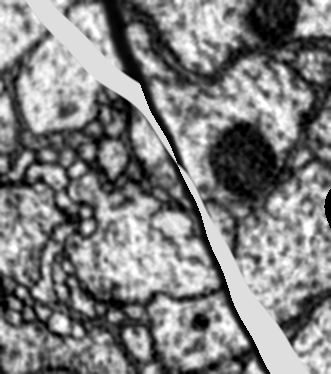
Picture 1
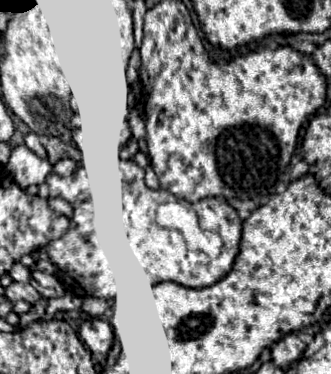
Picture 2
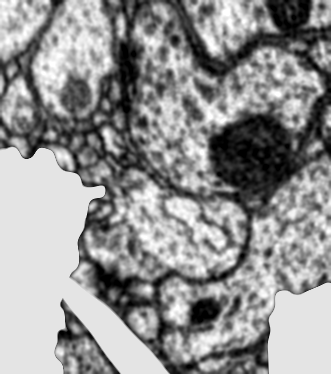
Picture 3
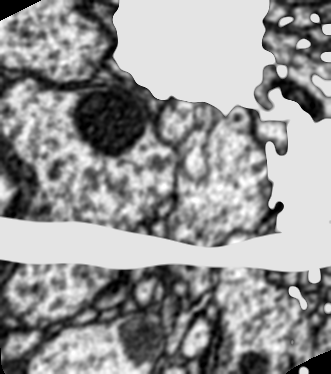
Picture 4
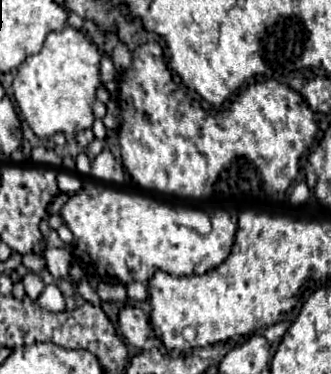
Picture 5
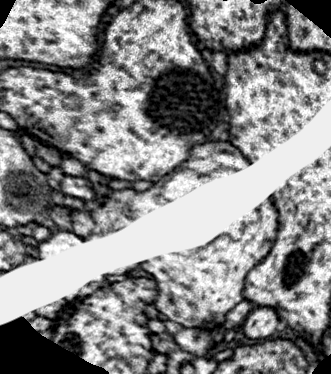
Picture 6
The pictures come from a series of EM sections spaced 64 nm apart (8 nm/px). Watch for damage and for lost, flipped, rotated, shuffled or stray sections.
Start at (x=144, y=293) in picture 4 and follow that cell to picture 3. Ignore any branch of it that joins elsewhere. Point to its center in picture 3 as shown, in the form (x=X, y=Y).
(x=114, y=146)

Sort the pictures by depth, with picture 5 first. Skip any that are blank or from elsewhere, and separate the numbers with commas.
5, 1, 3, 6, 2, 4

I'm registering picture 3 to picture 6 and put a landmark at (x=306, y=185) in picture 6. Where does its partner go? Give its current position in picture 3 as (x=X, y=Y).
(x=274, y=270)

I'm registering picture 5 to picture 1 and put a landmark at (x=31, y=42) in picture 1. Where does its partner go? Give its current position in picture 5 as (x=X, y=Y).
(x=27, y=52)

